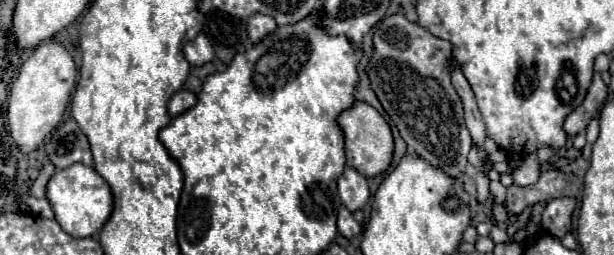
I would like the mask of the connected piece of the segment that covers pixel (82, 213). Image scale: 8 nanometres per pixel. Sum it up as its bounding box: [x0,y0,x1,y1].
[46,165,112,237]

